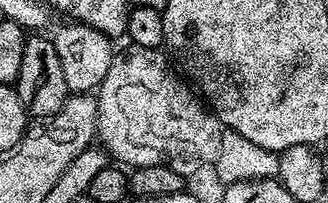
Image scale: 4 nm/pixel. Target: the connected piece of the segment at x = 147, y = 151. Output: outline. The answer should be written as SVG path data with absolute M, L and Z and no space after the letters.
M141 47L131 49L128 55L123 55L120 59L118 56L112 62L109 73L105 73L105 81L97 89L97 139L112 160L120 159L115 161L120 164L128 163L123 164L128 168L165 165L178 175L190 177L197 174L202 167L210 168L217 161L225 128L215 112L205 106L204 100L176 74L173 67L171 72L170 66L172 67L172 64L168 56L159 49Z

